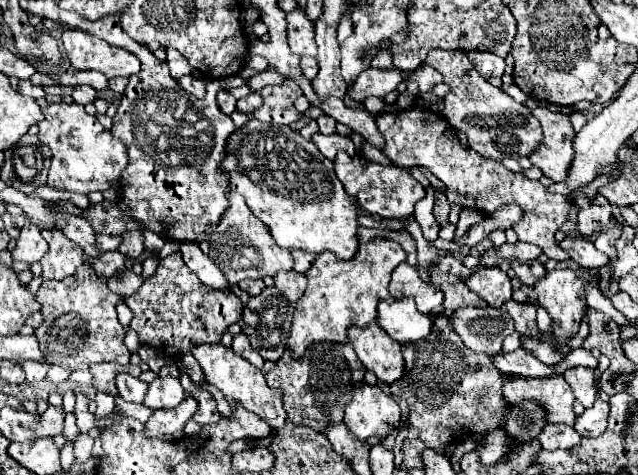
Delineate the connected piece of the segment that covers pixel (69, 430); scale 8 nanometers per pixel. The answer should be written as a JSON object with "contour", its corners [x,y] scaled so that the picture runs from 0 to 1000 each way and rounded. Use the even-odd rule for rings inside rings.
{"contour":[[[105,869],[99,895],[102,895],[102,899],[99,899],[99,920],[105,924],[105,933],[108,933],[108,928],[118,928],[121,916],[124,916],[124,903],[121,903],[121,895],[118,895],[118,869]]]}

